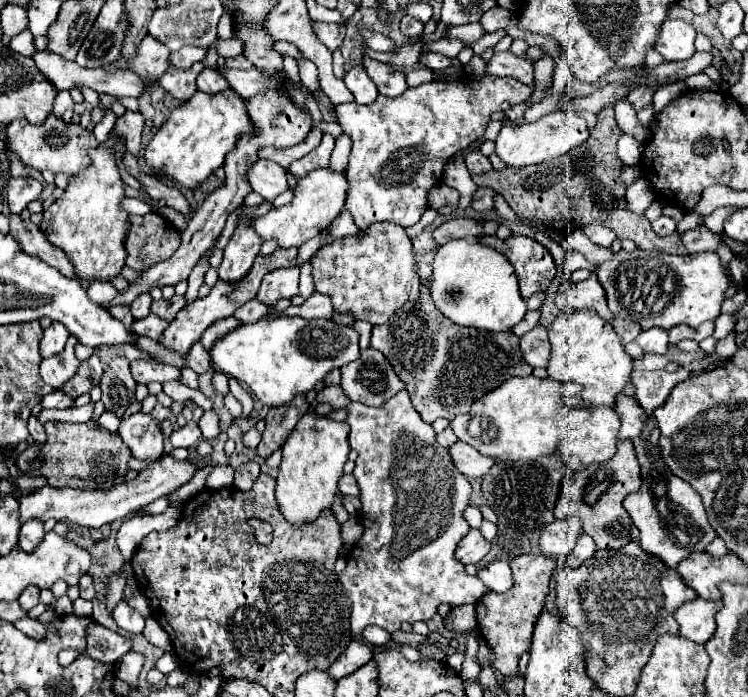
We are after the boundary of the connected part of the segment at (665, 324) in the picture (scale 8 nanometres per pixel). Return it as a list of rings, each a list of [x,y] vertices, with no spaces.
[[[639,248],[633,252],[621,250],[609,262],[597,266],[597,278],[607,292],[607,304],[611,312],[619,318],[631,318],[639,322],[643,330],[655,326],[669,330],[677,324],[687,324],[691,328],[697,328],[705,320],[715,320],[721,314],[721,302],[731,282],[729,272],[725,270],[719,254],[711,250],[701,254],[685,254],[685,256],[667,254],[659,250],[639,250]]]

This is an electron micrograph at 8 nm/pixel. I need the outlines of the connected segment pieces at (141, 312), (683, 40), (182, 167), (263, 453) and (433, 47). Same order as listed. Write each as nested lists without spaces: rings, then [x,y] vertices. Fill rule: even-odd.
[[[143,292],[139,298],[135,298],[135,302],[131,302],[131,314],[137,318],[145,318],[151,312],[151,294]]]
[[[665,20],[655,50],[665,60],[687,60],[695,54],[695,28],[683,20]]]
[[[235,90],[209,96],[197,92],[195,98],[171,112],[159,132],[145,148],[145,164],[153,176],[165,174],[179,182],[181,188],[197,190],[219,166],[225,162],[225,154],[231,152],[241,134],[253,134],[253,124],[247,116],[245,100]]]
[[[301,394],[295,402],[289,402],[287,406],[269,408],[269,412],[265,416],[267,424],[265,424],[265,430],[263,430],[261,444],[257,446],[257,454],[261,458],[267,458],[275,450],[279,450],[283,446],[283,442],[289,438],[289,434],[293,432],[299,418],[307,410],[309,410],[309,404],[305,402],[305,396],[301,396]]]
[[[443,38],[443,40],[435,40],[435,42],[425,44],[421,52],[439,52],[439,54],[455,58],[463,48],[465,48],[465,44],[461,40],[447,40],[447,38]]]

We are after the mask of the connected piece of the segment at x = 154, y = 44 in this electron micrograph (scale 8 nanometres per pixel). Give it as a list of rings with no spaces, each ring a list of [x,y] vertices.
[[[147,36],[139,46],[137,58],[133,58],[131,62],[123,62],[123,60],[119,62],[117,60],[115,64],[121,70],[137,72],[141,78],[145,78],[145,80],[149,80],[149,84],[153,84],[153,82],[157,82],[161,78],[161,74],[165,70],[169,70],[169,66],[171,66],[169,54],[171,52],[167,50],[167,46],[163,46],[157,38]]]

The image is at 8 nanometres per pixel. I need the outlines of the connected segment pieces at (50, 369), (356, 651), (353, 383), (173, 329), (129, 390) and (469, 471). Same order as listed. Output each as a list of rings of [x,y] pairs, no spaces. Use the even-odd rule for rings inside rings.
[[[71,336],[71,338],[67,340],[65,350],[63,350],[61,354],[51,356],[51,358],[45,358],[45,360],[41,362],[41,378],[43,378],[43,382],[49,384],[49,386],[55,388],[55,390],[63,388],[63,384],[65,384],[67,380],[71,380],[71,378],[75,376],[75,372],[77,372],[79,360],[77,360],[75,354],[73,354],[75,344],[77,344],[77,340],[75,340],[75,336]]]
[[[353,640],[347,650],[331,664],[331,668],[327,670],[335,680],[353,674],[355,670],[359,670],[361,666],[365,666],[369,660],[373,658],[373,648],[361,640]]]
[[[367,348],[361,350],[359,360],[341,368],[341,388],[349,400],[367,406],[383,406],[401,392],[405,384],[379,350]]]
[[[279,248],[279,250],[275,250],[271,256],[257,256],[257,260],[255,260],[251,272],[249,272],[241,282],[237,282],[235,286],[231,286],[231,284],[227,284],[227,282],[217,282],[217,284],[211,288],[211,292],[209,292],[207,298],[201,298],[201,300],[195,300],[195,302],[187,304],[187,306],[177,314],[177,318],[167,326],[167,330],[163,332],[163,338],[159,340],[159,344],[161,344],[163,348],[171,350],[171,352],[177,352],[177,354],[181,354],[181,356],[187,356],[189,350],[191,350],[191,346],[201,338],[201,334],[203,334],[213,322],[223,320],[223,318],[229,318],[239,306],[243,306],[245,302],[249,302],[251,298],[257,296],[259,284],[261,284],[261,280],[263,280],[263,276],[265,276],[267,272],[271,272],[271,270],[275,270],[275,268],[291,268],[291,266],[297,266],[297,248],[287,248],[287,250]]]
[[[115,358],[107,366],[103,378],[101,378],[101,390],[103,390],[103,404],[107,412],[117,414],[119,418],[123,412],[135,402],[135,386],[137,382],[131,376],[129,360],[127,358]]]
[[[463,442],[453,444],[453,446],[449,448],[449,452],[451,452],[453,464],[457,466],[457,470],[459,470],[463,476],[471,478],[471,480],[485,476],[485,474],[491,470],[491,466],[495,464],[493,458],[479,454],[473,446],[463,444]]]

